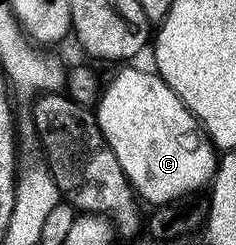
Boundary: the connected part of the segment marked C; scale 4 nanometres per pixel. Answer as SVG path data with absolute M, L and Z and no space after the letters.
M136 65L121 66L121 71L109 83L107 81L103 84L94 108L96 120L137 196L145 204L172 205L180 201L176 199L183 195L188 195L199 187L207 188L211 184L218 166L218 151L200 126L199 119L190 113L190 109L176 96L174 89L166 85L164 79L151 70L139 71L132 66Z

